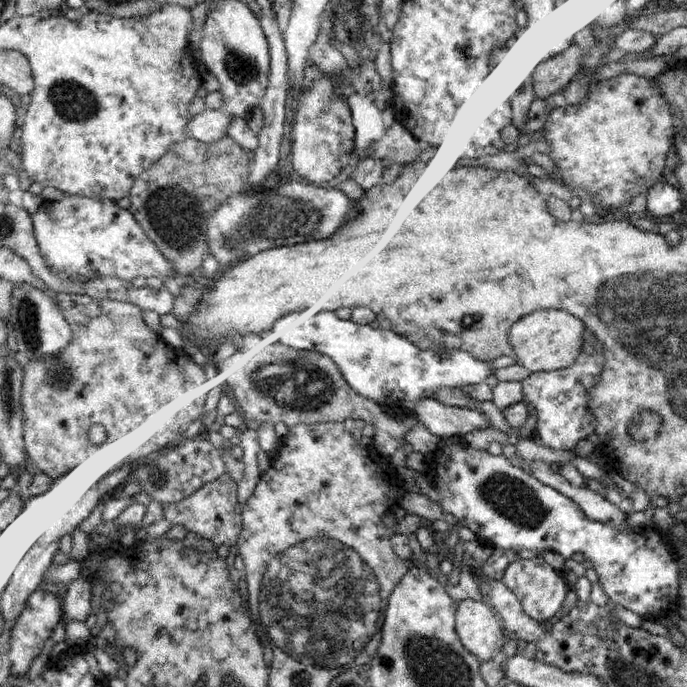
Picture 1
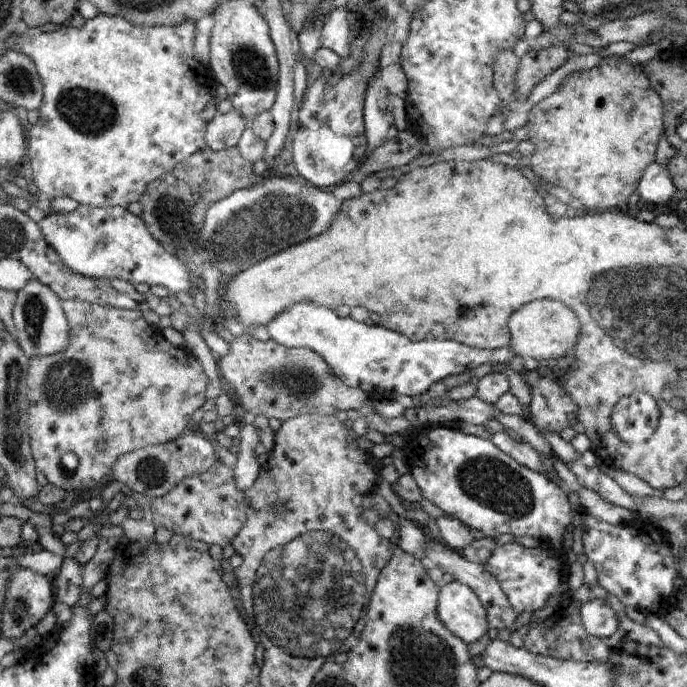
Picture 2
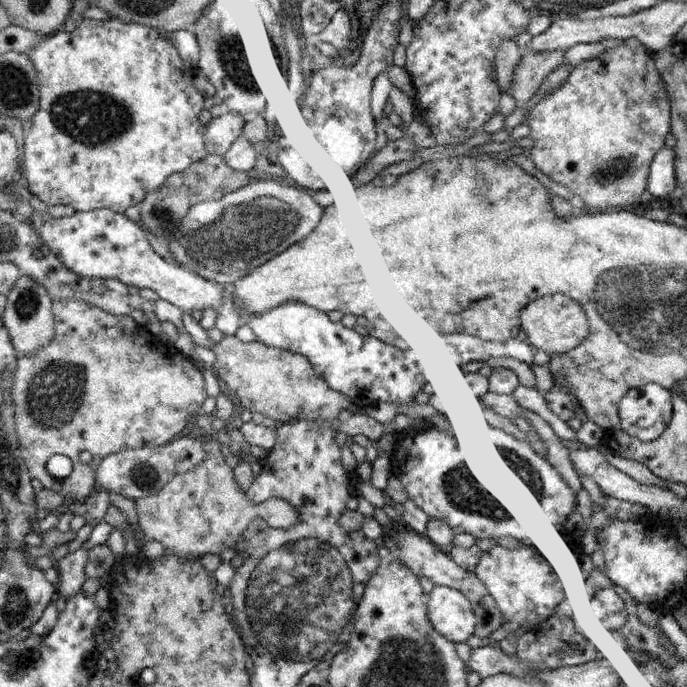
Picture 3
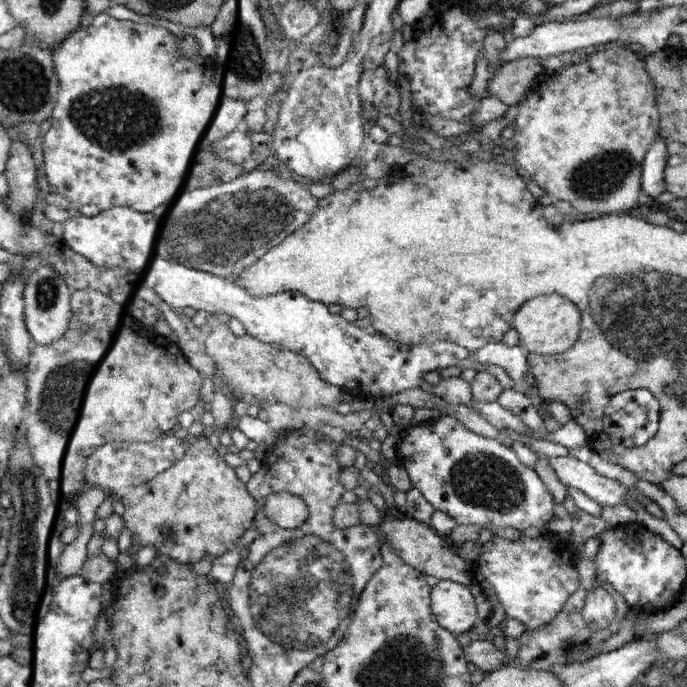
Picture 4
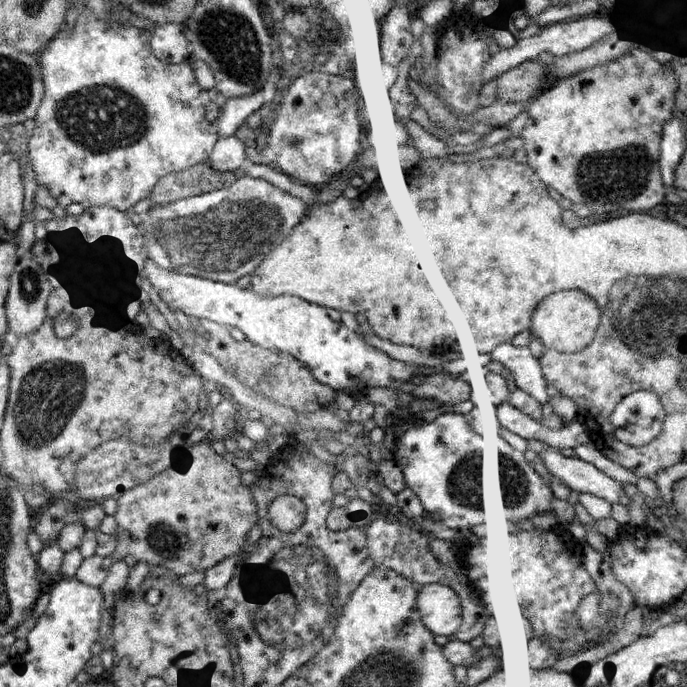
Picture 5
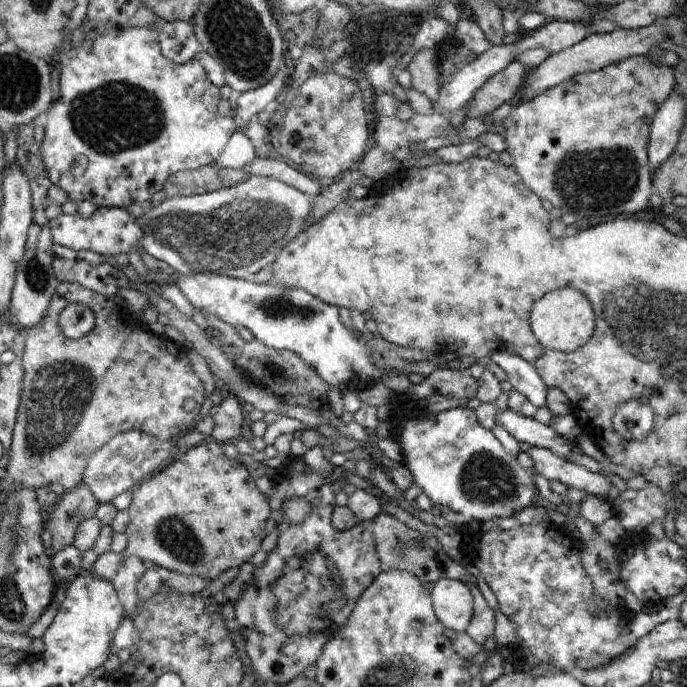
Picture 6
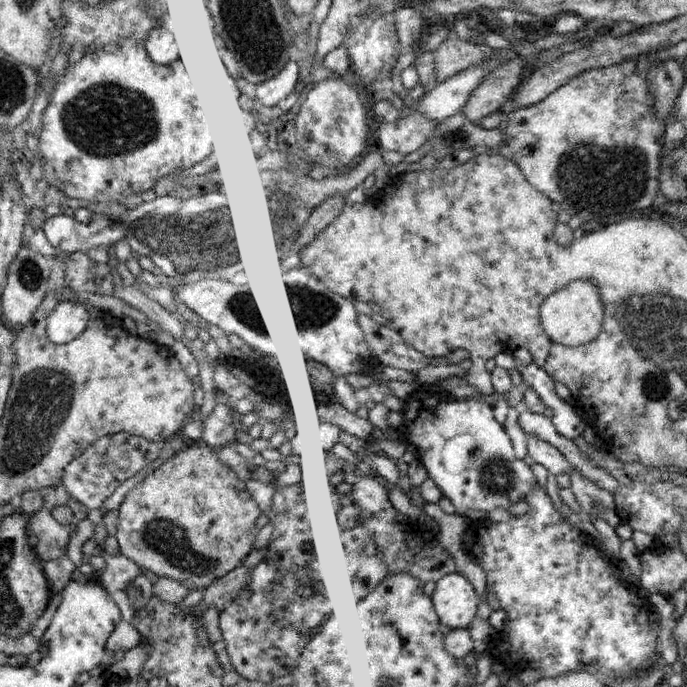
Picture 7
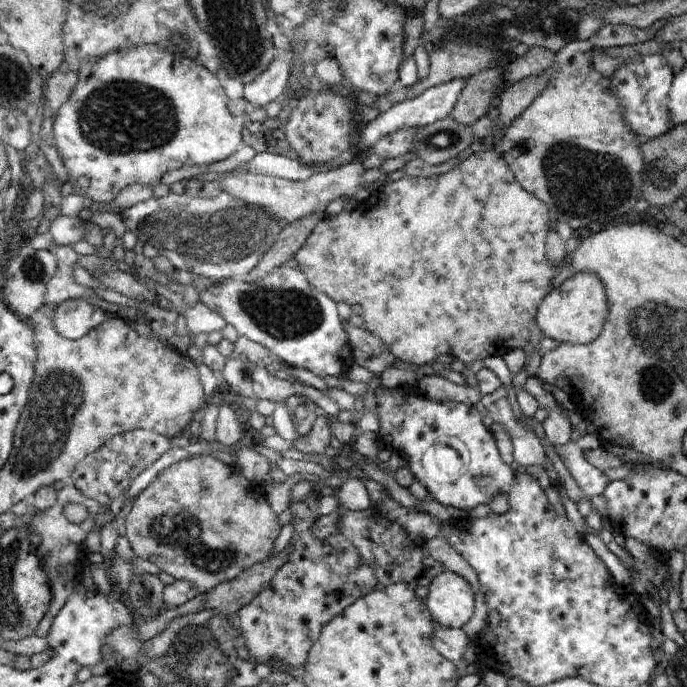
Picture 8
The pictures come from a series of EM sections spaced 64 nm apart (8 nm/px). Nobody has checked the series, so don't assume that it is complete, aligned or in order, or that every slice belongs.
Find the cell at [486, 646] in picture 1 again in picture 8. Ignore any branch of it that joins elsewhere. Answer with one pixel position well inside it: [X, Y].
[449, 597]

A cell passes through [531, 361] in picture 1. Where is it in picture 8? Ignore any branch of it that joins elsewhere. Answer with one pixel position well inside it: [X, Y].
[574, 313]

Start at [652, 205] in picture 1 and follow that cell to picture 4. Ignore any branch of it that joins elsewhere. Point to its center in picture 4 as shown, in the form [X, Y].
[656, 161]

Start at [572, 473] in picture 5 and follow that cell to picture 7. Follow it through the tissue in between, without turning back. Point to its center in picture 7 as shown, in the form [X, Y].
[552, 459]

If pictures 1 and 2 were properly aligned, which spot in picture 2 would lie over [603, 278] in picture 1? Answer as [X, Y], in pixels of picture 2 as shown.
[595, 270]

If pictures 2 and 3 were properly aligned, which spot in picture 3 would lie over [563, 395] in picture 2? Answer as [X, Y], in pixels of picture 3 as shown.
[574, 389]

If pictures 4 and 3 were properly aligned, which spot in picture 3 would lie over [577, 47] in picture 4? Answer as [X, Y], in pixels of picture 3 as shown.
[590, 43]

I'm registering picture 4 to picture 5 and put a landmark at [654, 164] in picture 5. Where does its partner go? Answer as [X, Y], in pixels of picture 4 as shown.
[639, 166]

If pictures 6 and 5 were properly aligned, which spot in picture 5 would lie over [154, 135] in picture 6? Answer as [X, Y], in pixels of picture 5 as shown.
[144, 137]

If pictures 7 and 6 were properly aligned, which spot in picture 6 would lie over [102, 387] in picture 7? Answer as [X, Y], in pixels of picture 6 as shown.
[117, 383]

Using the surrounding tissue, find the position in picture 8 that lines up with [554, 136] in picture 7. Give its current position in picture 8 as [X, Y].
[544, 139]

